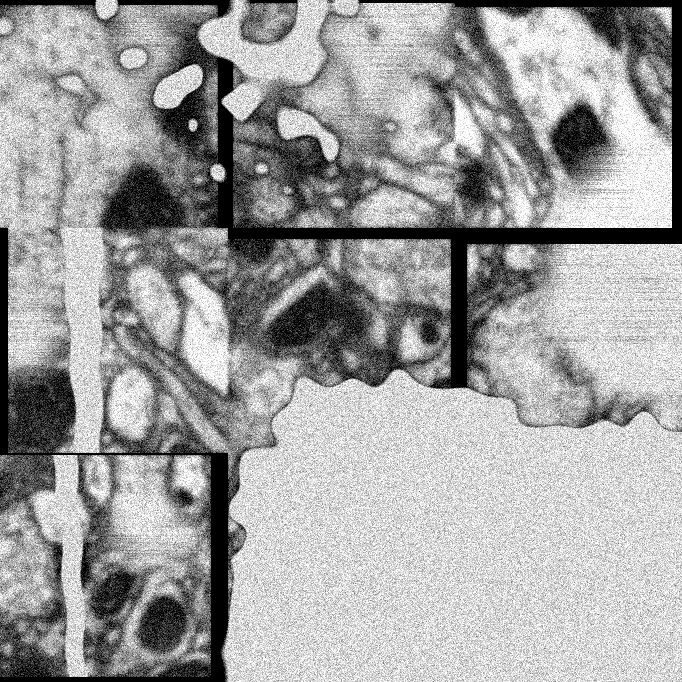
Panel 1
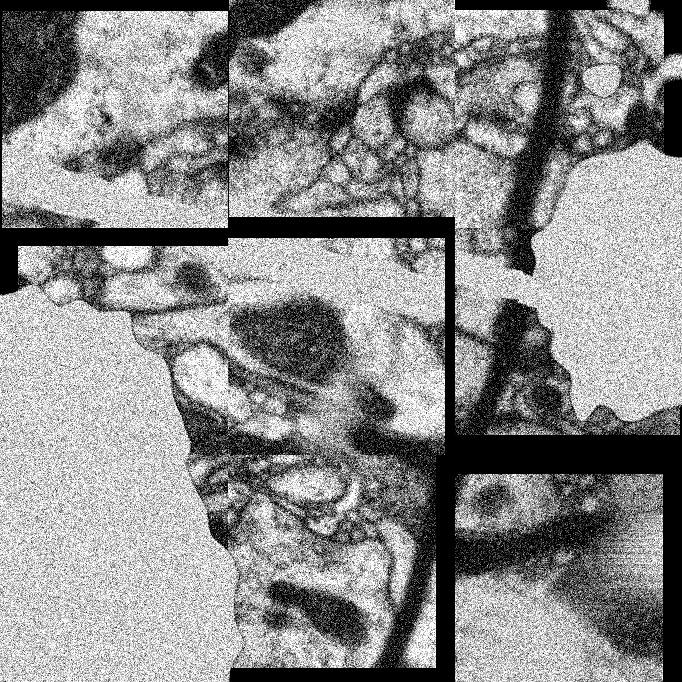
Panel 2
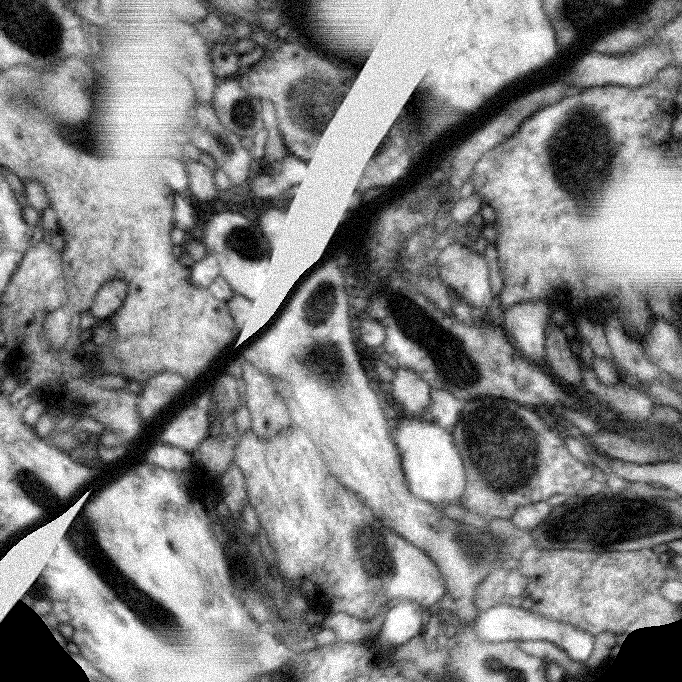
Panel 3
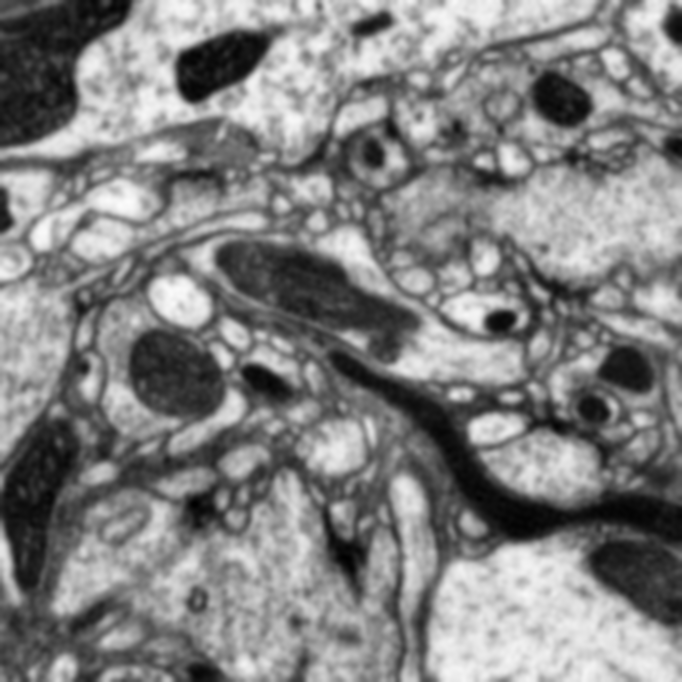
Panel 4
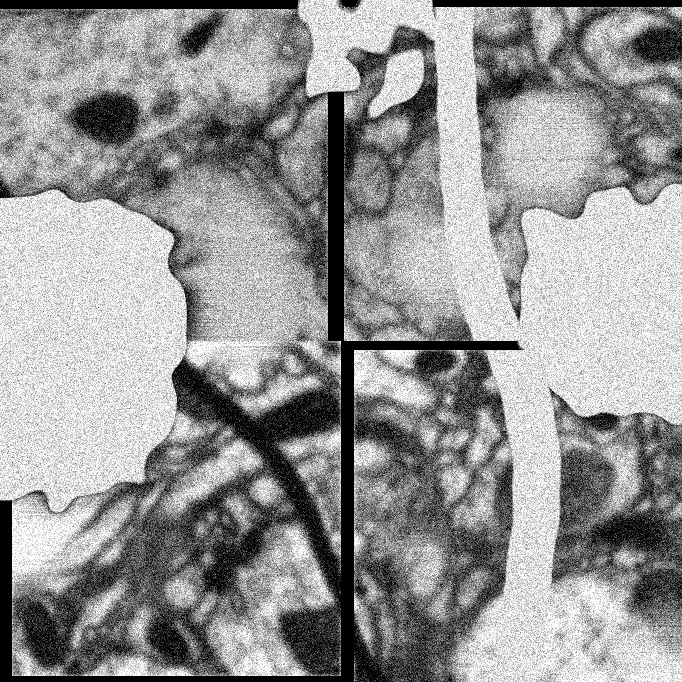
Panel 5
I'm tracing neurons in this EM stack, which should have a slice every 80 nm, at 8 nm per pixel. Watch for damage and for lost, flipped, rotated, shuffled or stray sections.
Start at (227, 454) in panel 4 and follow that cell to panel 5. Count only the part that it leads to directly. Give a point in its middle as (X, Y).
(270, 491)

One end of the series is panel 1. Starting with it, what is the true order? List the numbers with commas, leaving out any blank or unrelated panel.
1, 4, 2, 3, 5

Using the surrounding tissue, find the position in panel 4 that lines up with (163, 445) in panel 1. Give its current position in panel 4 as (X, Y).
(213, 275)

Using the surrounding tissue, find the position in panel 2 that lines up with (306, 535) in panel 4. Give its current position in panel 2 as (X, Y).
(284, 536)

